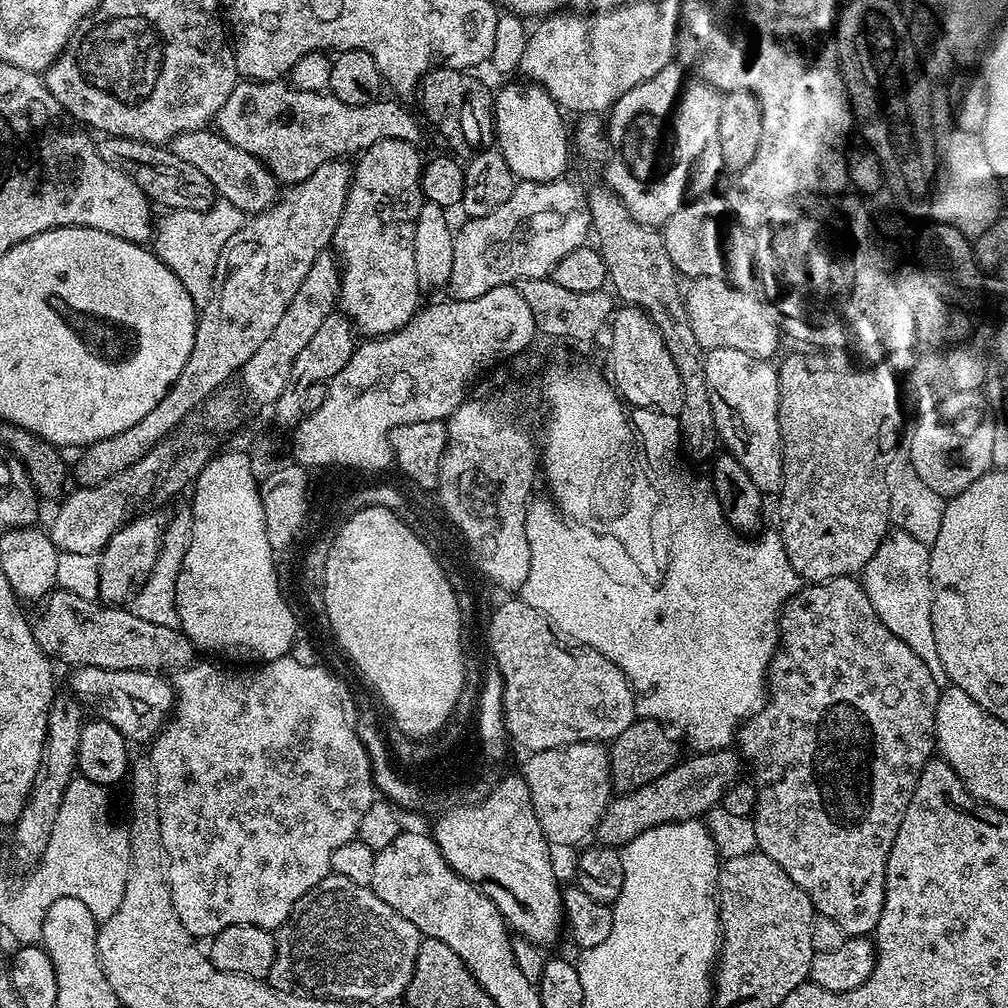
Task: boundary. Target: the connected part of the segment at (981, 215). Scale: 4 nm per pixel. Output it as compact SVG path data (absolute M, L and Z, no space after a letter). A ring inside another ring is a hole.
M948 128L938 136L938 175L940 185L932 200L932 212L944 226L959 228L965 234L979 234L992 227L997 219L996 207L1000 200L996 197L998 177L992 171L984 153L983 143L968 132Z

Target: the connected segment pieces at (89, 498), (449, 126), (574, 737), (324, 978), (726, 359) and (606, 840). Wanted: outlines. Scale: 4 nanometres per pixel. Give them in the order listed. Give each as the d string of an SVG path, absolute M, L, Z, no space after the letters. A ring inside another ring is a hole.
M131 475L115 476L97 488L77 487L64 500L56 512L46 535L60 552L70 554L96 554L104 548L108 539L129 519L128 495L132 492Z
M433 67L424 77L419 89L420 104L428 120L440 131L440 136L449 144L457 157L468 158L477 152L493 147L496 140L496 114L494 96L480 80L458 68Z
M508 598L505 604L498 605L488 624L488 644L496 659L494 668L500 672L504 684L504 726L511 743L521 744L528 754L565 748L567 744L577 744L580 740L611 742L638 719L628 675L598 649L579 642L569 643L567 648L560 644L559 639L561 637L548 617L530 607L523 598Z
M335 874L324 876L322 882L318 882L309 892L302 894L302 898L298 898L298 902L293 906L292 913L288 915L286 922L275 929L274 935L276 938L275 975L280 975L288 984L297 984L298 987L305 988L308 992L321 992L319 994L321 997L339 1002L346 1002L346 1000L392 1000L395 996L402 995L404 991L407 993L409 991L408 983L411 982L412 975L416 972L416 959L420 956L420 940L422 941L422 934L414 926L414 922L402 918L402 914L398 914L390 906L386 906L386 902L382 902L382 898L378 898L378 894L372 891L369 885L350 882L350 878Z
M713 348L707 353L704 369L709 389L717 401L720 400L736 415L740 428L744 431L744 453L739 453L740 465L750 476L750 482L761 494L779 493L782 478L782 454L780 453L780 427L778 426L778 402L780 401L780 377L775 367L771 368L768 360L760 360L750 354L742 354L742 350L726 350Z
M732 750L692 754L689 760L681 759L666 774L654 778L649 784L643 784L641 788L617 795L609 803L598 825L599 843L604 846L623 846L651 828L703 817L703 812L710 811L715 804L719 805L724 793L741 779L740 768L742 772L742 761Z

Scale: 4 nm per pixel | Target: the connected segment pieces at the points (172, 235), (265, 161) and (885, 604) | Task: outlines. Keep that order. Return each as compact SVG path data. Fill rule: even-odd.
M220 202L207 212L172 210L167 215L154 228L154 255L180 279L193 301L207 301L214 291L214 281L218 276L218 249L240 229L246 219L245 213L233 204Z
M277 78L275 80L266 80L263 82L240 82L237 83L236 89L222 102L222 106L217 108L216 115L214 117L215 127L218 129L219 135L228 140L234 146L238 146L238 150L244 150L246 154L253 156L255 160L260 161L281 185L291 186L294 184L301 184L306 178L310 178L318 170L318 166L322 166L328 160L339 160L347 157L347 152L353 152L353 154L359 153L365 148L369 148L374 142L382 142L383 140L406 140L409 142L419 141L420 128L416 125L416 120L403 108L400 103L395 99L387 100L387 98L381 98L375 100L372 104L367 104L361 108L355 108L354 106L346 106L346 102L342 102L337 96L329 94L327 91L323 92L311 92L310 90L302 90L297 88L295 84L291 82L285 82L283 79Z
M889 531L878 546L874 558L862 569L864 593L870 598L878 618L930 670L938 682L945 679L944 667L936 649L936 635L932 629L932 582L928 574L929 545L918 542L910 534Z

